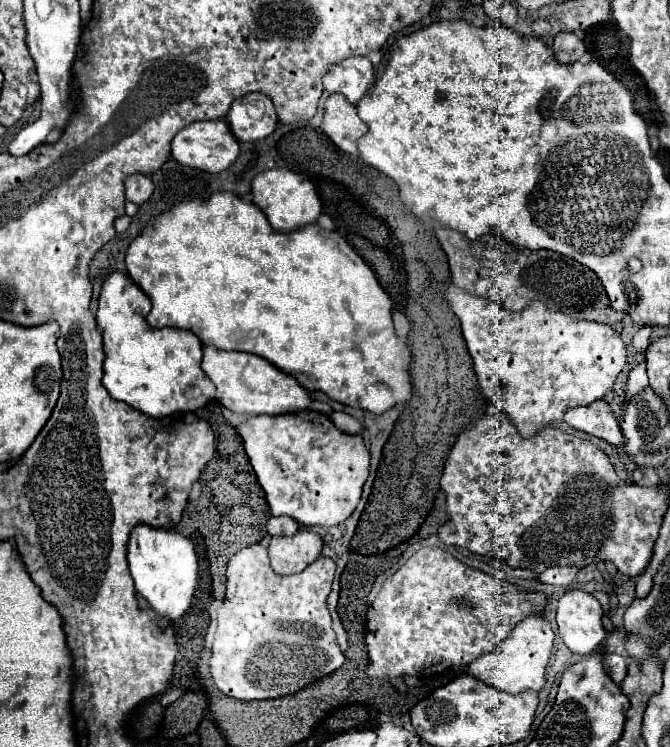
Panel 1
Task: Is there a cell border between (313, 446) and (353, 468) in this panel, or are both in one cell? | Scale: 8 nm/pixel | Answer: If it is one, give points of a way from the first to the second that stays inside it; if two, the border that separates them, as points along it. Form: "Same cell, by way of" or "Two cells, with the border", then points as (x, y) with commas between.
Same cell, by way of (338, 440), (355, 465)

